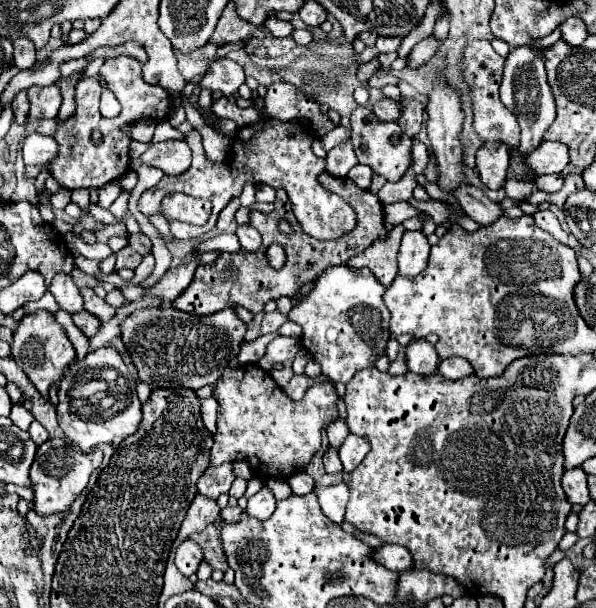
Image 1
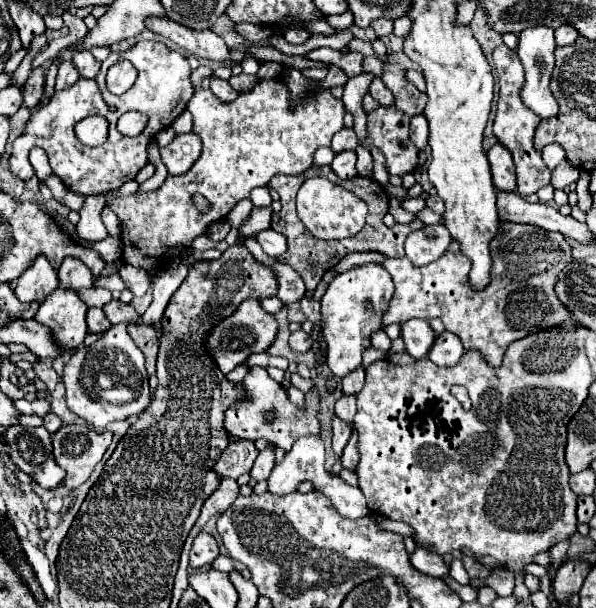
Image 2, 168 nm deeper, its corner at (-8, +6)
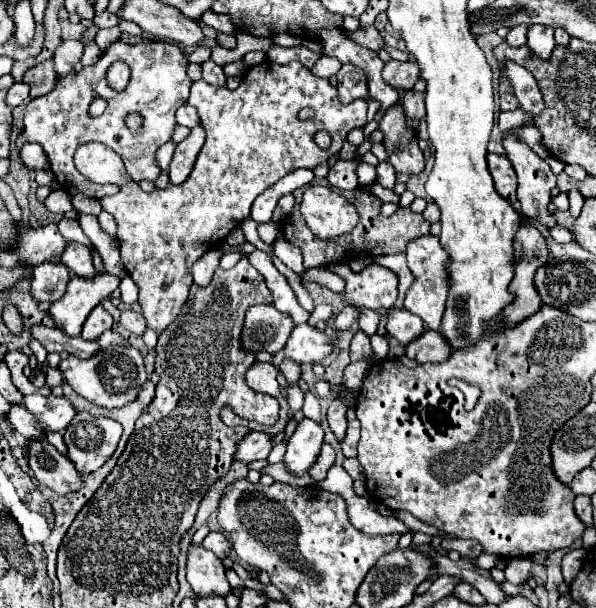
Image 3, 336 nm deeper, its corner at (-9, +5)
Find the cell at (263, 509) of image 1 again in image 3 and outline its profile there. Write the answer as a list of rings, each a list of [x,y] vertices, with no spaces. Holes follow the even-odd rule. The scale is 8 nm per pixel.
[[[302,418],[296,426],[296,432],[292,434],[288,448],[286,448],[286,456],[284,456],[284,466],[286,472],[300,478],[304,476],[316,462],[316,458],[320,456],[324,444],[324,430],[322,426],[312,420],[312,418]]]

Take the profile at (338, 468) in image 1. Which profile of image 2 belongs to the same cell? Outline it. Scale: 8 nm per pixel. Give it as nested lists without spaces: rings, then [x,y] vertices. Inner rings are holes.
[[[335,415],[335,417],[333,417],[333,451],[335,451],[337,455],[343,453],[343,449],[345,449],[345,445],[347,445],[349,437],[351,437],[349,425],[343,423],[343,421]]]

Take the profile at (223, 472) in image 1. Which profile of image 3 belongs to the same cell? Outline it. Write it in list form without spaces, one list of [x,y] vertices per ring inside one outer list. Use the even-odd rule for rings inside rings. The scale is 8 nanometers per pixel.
[[[248,432],[236,446],[236,454],[234,460],[238,462],[254,462],[254,460],[266,460],[268,454],[272,450],[270,444],[270,436],[266,436],[264,432]]]

